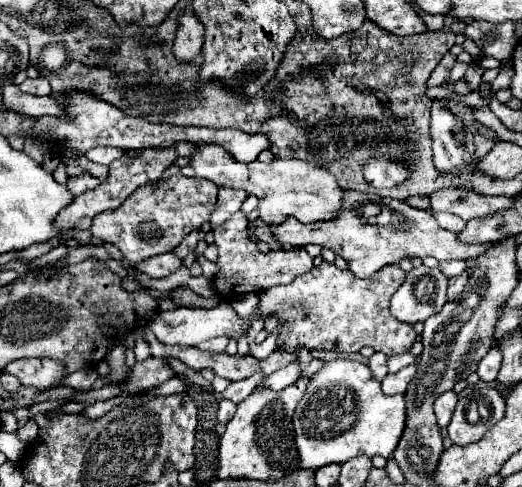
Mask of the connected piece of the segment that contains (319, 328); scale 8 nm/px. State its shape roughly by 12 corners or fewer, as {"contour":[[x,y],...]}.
{"contour":[[322,262],[260,294],[278,348],[394,356],[416,340],[388,302],[406,272]]}

